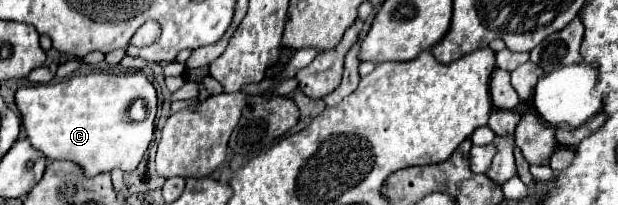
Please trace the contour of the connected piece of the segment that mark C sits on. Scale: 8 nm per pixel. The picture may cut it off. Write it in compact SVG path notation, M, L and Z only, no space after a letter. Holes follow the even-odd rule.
M84 74L58 84L20 86L16 90L16 106L34 148L44 152L48 160L72 160L80 164L88 176L114 168L124 172L134 170L154 136L156 90L142 74ZM138 98L146 100L148 116L142 122L132 122L128 108Z

